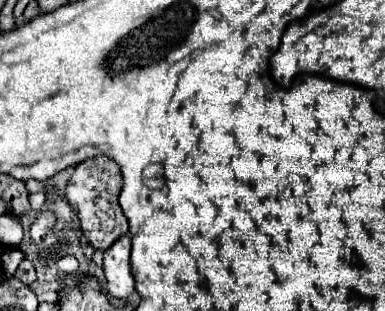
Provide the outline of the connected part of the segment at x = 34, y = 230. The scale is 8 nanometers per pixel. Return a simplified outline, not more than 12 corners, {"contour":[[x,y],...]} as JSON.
{"contour":[[39,212],[31,240],[41,242],[55,224],[53,212]]}

